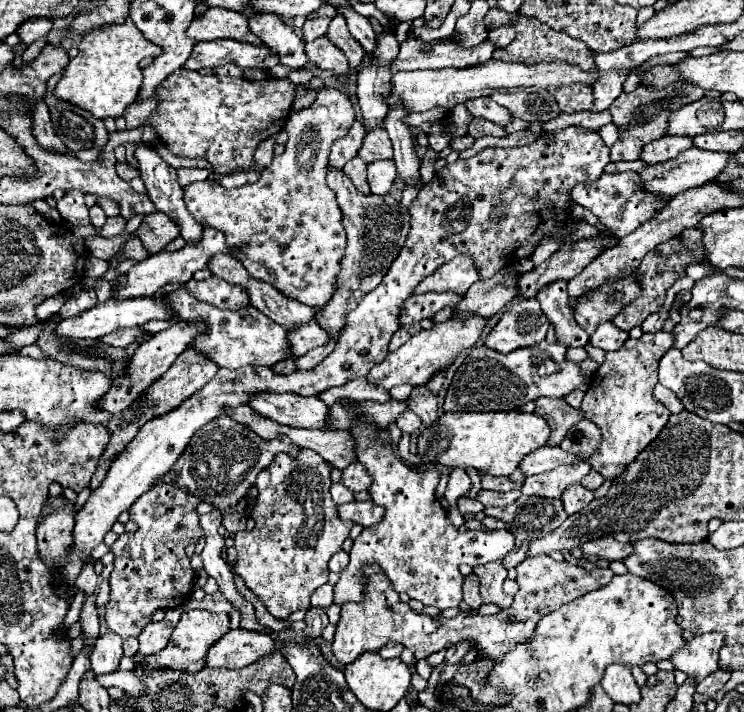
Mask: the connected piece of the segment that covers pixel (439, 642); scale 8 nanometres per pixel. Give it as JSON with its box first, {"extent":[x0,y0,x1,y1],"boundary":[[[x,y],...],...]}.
{"extent":[332,554,614,664],"boundary":[[[546,554],[526,558],[524,562],[516,566],[516,570],[518,570],[516,582],[520,590],[516,592],[510,608],[494,616],[460,612],[454,618],[442,618],[442,616],[430,618],[426,614],[416,614],[414,610],[408,608],[408,604],[400,602],[398,592],[392,588],[392,582],[388,580],[388,576],[384,576],[384,572],[376,568],[376,564],[368,564],[368,568],[364,568],[362,572],[362,576],[366,578],[364,600],[348,602],[342,606],[340,622],[336,624],[336,634],[332,642],[332,652],[342,664],[350,664],[360,654],[378,652],[388,640],[394,640],[394,642],[404,644],[408,650],[412,650],[416,660],[422,660],[458,642],[472,642],[474,648],[478,650],[478,656],[498,662],[516,644],[524,644],[532,638],[536,624],[542,616],[546,616],[548,612],[554,612],[556,608],[560,608],[566,602],[572,602],[578,596],[584,596],[586,592],[606,586],[614,576],[610,568],[586,570],[578,564],[570,564],[564,560],[556,562]]]}

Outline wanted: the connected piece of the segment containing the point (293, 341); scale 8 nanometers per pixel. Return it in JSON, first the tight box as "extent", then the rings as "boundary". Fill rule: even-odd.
{"extent":[288,324,328,358],"boundary":[[[308,324],[296,330],[288,332],[288,346],[292,348],[292,358],[300,358],[302,354],[306,354],[308,350],[316,348],[316,346],[324,346],[328,342],[328,334],[316,324]]]}

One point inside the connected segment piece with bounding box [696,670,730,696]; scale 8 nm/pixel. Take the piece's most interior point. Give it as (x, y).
(716, 681)

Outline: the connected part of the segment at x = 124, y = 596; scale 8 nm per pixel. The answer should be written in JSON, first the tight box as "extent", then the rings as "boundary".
{"extent":[104,484,204,640],"boundary":[[[160,484],[142,494],[128,510],[130,520],[138,524],[138,530],[134,534],[122,534],[112,546],[116,560],[108,578],[112,592],[104,612],[106,626],[124,640],[138,636],[142,628],[152,622],[156,610],[176,608],[190,600],[196,586],[196,574],[192,574],[194,570],[184,548],[204,534],[198,522],[200,516],[194,512],[198,504],[200,500],[186,490],[172,484]]]}

